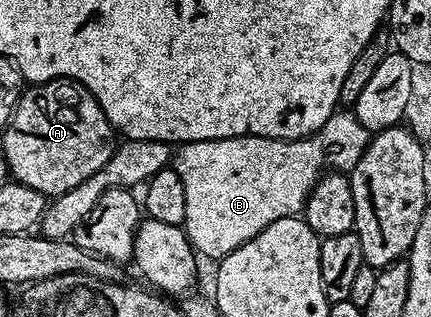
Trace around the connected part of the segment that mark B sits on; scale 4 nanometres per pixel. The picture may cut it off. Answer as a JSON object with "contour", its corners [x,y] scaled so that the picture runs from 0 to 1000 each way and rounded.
{"contour":[[[780,353],[768,363],[763,379],[754,379],[754,391],[745,407],[733,410],[726,423],[715,423],[710,435],[596,435],[589,429],[566,429],[561,435],[497,435],[483,448],[427,448],[413,464],[411,483],[401,498],[401,530],[411,543],[411,555],[420,555],[420,580],[429,580],[429,694],[425,697],[425,722],[434,729],[434,754],[443,760],[443,773],[452,779],[464,804],[471,801],[492,820],[520,814],[531,795],[541,795],[552,776],[564,776],[580,751],[596,744],[596,732],[606,732],[624,707],[633,707],[633,694],[652,694],[654,688],[682,688],[705,672],[705,640],[712,634],[715,615],[729,596],[733,574],[752,555],[754,539],[766,530],[777,543],[812,543],[828,517],[828,505],[838,505],[838,492],[847,479],[856,445],[856,413],[840,397],[824,372],[821,356]]]}

